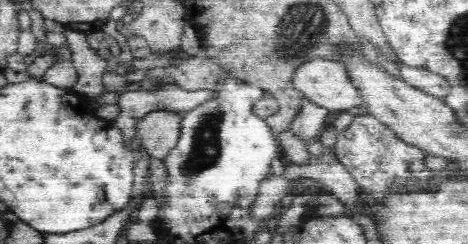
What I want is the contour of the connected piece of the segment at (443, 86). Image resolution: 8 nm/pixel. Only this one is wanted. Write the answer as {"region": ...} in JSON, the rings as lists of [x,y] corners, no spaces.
{"region":[[[406,65],[401,68],[400,72],[402,80],[406,83],[439,100],[445,101],[452,92],[450,81],[436,72]]]}

